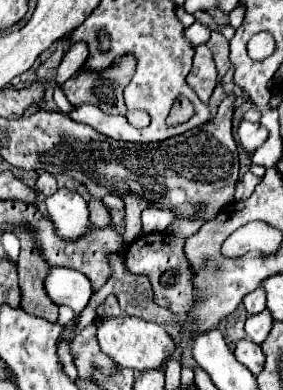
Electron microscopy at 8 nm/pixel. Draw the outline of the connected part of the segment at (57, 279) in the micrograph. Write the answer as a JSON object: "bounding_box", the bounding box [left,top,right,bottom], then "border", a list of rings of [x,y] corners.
{"bounding_box":[44,268,92,314],"border":[[[50,268],[44,286],[50,300],[58,306],[70,306],[74,314],[80,314],[86,308],[92,294],[90,280],[82,272],[71,268]]]}

